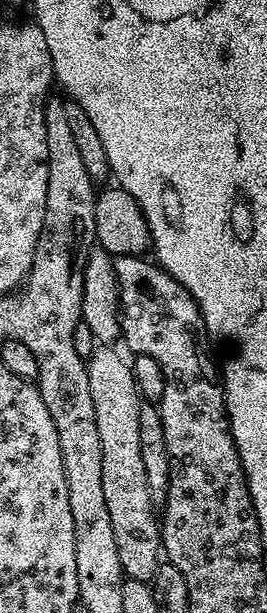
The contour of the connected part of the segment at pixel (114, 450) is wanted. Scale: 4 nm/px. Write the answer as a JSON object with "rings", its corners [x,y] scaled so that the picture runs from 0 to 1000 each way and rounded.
{"rings":[[[378,563],[322,586],[337,646],[352,653],[352,685],[367,685],[367,718],[382,723],[382,804],[397,809],[397,830],[412,834],[412,855],[427,855],[427,881],[442,881],[442,914],[468,938],[498,949],[566,951],[577,933],[607,915],[599,852],[569,837],[562,796],[547,790],[547,763],[532,757],[532,724],[517,713],[517,672],[532,661],[509,638],[483,586],[461,584],[416,563]]]}

